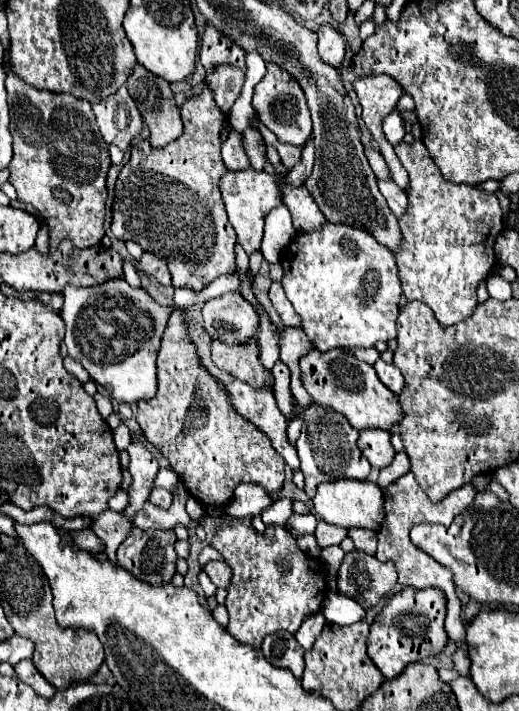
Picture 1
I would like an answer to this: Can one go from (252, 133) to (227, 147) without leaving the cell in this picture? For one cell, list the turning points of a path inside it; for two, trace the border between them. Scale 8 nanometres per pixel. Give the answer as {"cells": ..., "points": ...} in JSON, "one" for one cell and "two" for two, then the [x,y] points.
{"cells":"two","points":[[242,135],[242,146],[244,152],[246,153],[247,159],[249,160],[250,168]]}

